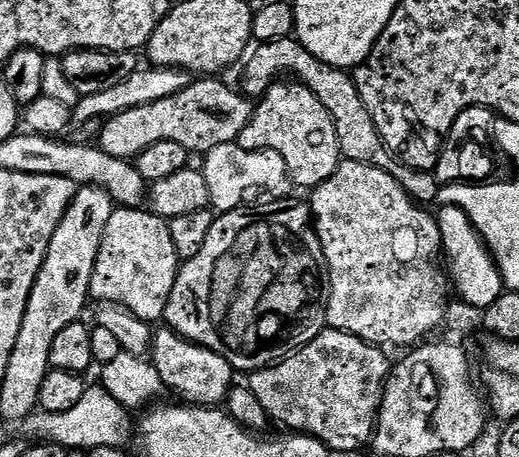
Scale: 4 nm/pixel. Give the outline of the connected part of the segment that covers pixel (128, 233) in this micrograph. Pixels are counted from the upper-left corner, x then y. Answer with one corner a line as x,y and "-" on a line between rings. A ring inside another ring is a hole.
121,207
114,210
99,245
90,296
105,305
124,307
142,321
160,320
177,280
179,260
171,241
169,224
152,210

